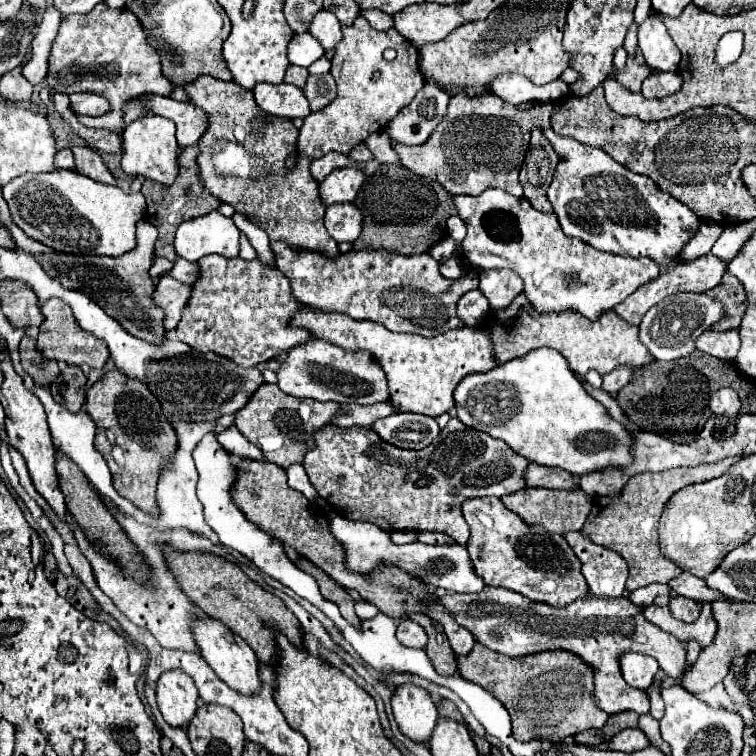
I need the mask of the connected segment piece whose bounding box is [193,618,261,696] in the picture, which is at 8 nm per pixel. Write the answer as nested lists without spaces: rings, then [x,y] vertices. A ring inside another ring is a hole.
[[[195,620],[193,622],[193,634],[197,640],[197,646],[201,650],[201,656],[205,662],[215,670],[215,674],[235,692],[245,696],[255,696],[261,692],[261,678],[259,678],[259,662],[251,646],[237,634],[233,634],[225,624],[219,620]]]

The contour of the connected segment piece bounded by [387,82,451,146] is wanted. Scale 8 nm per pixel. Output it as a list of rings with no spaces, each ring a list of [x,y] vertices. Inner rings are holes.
[[[425,82],[425,88],[413,98],[413,102],[389,122],[389,138],[407,146],[425,144],[437,124],[445,120],[449,98],[451,94],[437,84]]]

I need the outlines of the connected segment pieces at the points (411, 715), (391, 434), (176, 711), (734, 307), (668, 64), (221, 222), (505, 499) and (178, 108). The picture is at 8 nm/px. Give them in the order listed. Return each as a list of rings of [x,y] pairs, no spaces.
[[[403,684],[393,692],[391,704],[399,730],[409,740],[417,744],[427,744],[439,718],[431,696],[415,684]]]
[[[397,412],[387,418],[381,418],[373,424],[373,430],[389,444],[397,448],[421,450],[433,442],[439,434],[439,426],[433,418],[421,414]]]
[[[165,672],[157,682],[157,704],[169,726],[185,728],[197,712],[197,688],[185,672]]]
[[[725,272],[721,284],[713,290],[707,290],[703,292],[705,296],[709,296],[711,300],[717,300],[723,304],[723,310],[725,310],[725,318],[717,324],[713,324],[711,328],[713,330],[731,330],[731,328],[739,328],[741,324],[741,316],[745,312],[745,290],[743,290],[743,284],[731,274],[731,272]]]
[[[649,16],[639,28],[639,48],[645,62],[659,72],[675,72],[681,60],[677,46],[665,30],[665,24],[655,16]]]
[[[219,212],[193,218],[179,226],[175,252],[189,262],[197,262],[207,254],[223,254],[233,258],[239,252],[239,228],[231,218]]]
[[[525,488],[507,496],[501,496],[501,502],[513,510],[525,524],[539,524],[555,534],[567,534],[581,530],[589,512],[593,498],[585,494],[581,488],[573,490],[547,490],[547,488]]]
[[[143,94],[139,98],[147,112],[171,118],[177,124],[179,148],[195,146],[207,128],[207,114],[189,102],[177,102],[177,100],[155,96],[155,94]]]

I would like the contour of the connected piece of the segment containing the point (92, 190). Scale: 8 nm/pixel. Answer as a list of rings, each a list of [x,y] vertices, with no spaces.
[[[75,170],[21,174],[3,186],[13,222],[33,240],[59,252],[119,256],[135,246],[135,222],[145,212],[143,194],[125,194]]]

